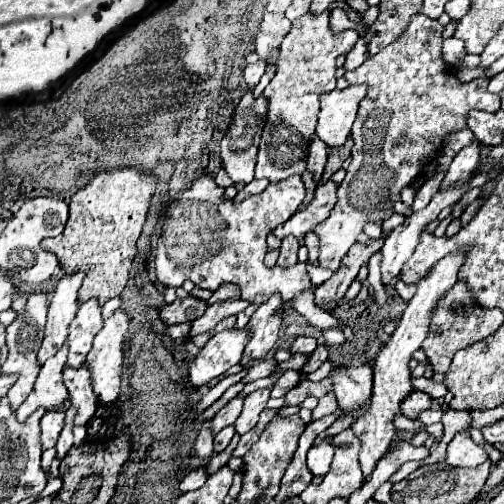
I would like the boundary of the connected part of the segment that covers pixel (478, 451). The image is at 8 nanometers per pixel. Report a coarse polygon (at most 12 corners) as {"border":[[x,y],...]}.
{"border":[[457,433],[447,447],[453,467],[477,467],[487,461],[485,445]]}

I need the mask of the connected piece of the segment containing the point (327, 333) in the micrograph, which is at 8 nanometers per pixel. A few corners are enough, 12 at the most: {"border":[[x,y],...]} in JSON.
{"border":[[323,329],[329,347],[339,347],[345,342],[339,329]]}

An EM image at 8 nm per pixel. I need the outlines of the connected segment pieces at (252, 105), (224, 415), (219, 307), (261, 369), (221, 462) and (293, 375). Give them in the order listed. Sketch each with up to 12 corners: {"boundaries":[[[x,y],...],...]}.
{"boundaries":[[[247,89],[221,141],[235,183],[253,181],[267,99]],[[237,395],[213,417],[213,431],[235,423],[245,395]],[[243,299],[211,303],[191,323],[191,333],[211,331],[223,317],[237,315]],[[275,359],[253,363],[243,383],[269,377],[279,365]],[[236,433],[224,451],[211,457],[206,466],[212,475],[228,463],[237,447],[240,435]],[[285,371],[271,395],[285,397],[299,383],[297,371]]]}

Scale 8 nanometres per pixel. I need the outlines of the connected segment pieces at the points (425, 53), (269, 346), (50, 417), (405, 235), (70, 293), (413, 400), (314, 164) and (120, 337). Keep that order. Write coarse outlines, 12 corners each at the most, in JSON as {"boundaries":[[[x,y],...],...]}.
{"boundaries":[[[417,13],[349,83],[369,87],[351,165],[313,229],[337,271],[393,213],[421,159],[499,111],[487,77],[459,83],[443,25]],[[275,293],[251,315],[245,353],[265,359],[281,327]],[[47,411],[41,419],[43,449],[51,449],[63,429],[63,411]],[[469,181],[435,193],[389,233],[381,253],[383,283],[399,275],[427,223],[469,191]],[[83,273],[59,279],[49,303],[39,363],[65,343]],[[411,391],[401,401],[401,413],[415,419],[431,405],[423,391]],[[315,135],[307,155],[307,169],[321,179],[327,145]],[[119,307],[87,355],[101,403],[119,397],[129,331]]]}

